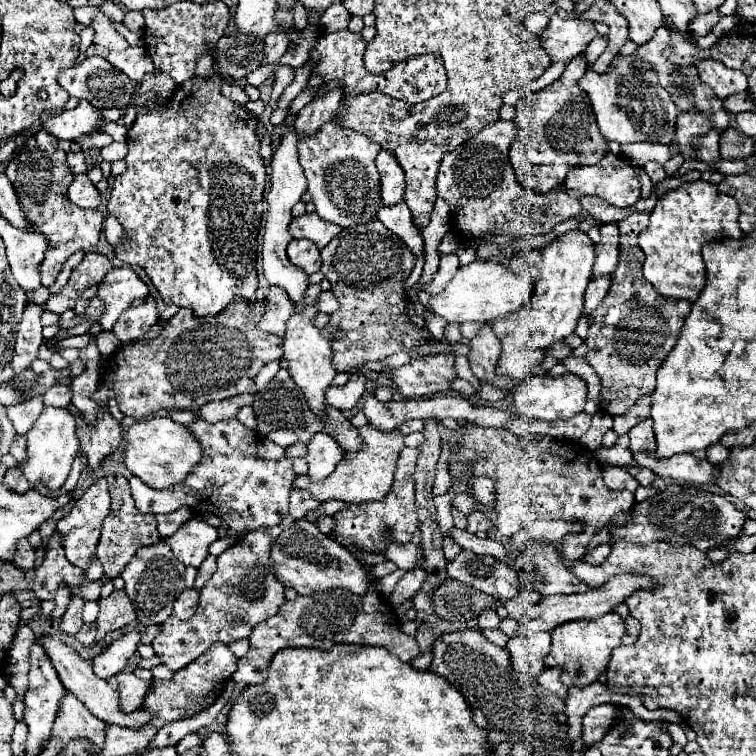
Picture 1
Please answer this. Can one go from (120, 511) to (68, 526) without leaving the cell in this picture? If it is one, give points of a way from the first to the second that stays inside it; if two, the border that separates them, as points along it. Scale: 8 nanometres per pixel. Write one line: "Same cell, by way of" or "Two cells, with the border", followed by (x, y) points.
Two cells, with the border (95, 556), (96, 547), (103, 529), (103, 522), (105, 521), (105, 518), (109, 515), (111, 505), (110, 492), (108, 489), (106, 478)

